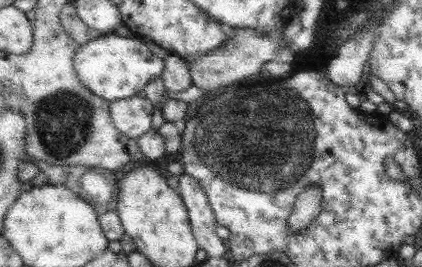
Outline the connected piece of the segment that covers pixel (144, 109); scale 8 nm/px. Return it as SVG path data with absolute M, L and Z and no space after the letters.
M133 96L111 103L112 119L116 127L130 138L141 138L151 130L154 102L147 97Z

